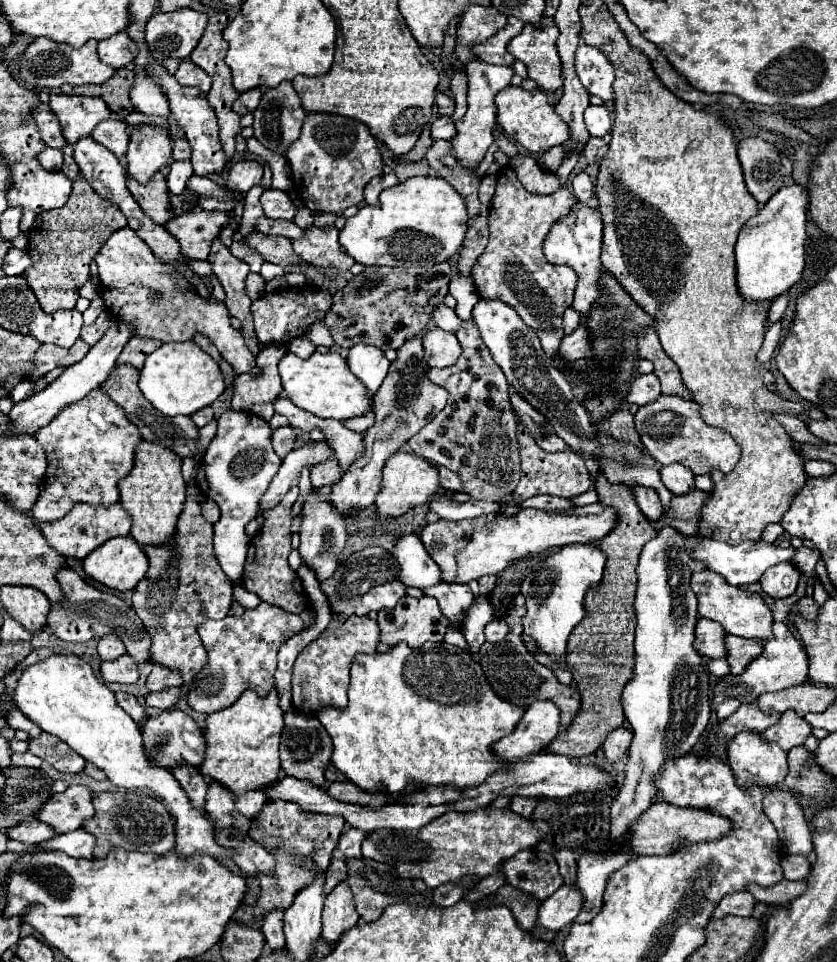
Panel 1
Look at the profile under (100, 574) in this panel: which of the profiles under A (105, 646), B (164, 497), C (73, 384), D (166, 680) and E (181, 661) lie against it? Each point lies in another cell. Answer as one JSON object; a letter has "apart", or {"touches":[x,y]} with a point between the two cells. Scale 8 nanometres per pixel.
{"A":"apart","B":{"touches":[136,542]},"C":"apart","D":"apart","E":{"touches":[146,571]}}

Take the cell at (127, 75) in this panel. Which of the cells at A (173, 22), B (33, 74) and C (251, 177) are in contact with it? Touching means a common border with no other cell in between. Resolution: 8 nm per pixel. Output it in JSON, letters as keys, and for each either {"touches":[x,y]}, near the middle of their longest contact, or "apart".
{"A":"apart","B":{"touches":[88,83]},"C":"apart"}

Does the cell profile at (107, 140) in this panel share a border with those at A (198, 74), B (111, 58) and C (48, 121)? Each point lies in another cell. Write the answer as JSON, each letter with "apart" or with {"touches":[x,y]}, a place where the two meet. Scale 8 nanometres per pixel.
{"A":"apart","B":"apart","C":"apart"}

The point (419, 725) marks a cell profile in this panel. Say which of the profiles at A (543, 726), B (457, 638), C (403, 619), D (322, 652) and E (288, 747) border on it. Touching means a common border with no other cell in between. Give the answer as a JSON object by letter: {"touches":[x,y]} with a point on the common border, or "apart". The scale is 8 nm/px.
{"A":{"touches":[504,737]},"B":{"touches":[455,645]},"C":{"touches":[416,647]},"D":{"touches":[349,682]},"E":{"touches":[329,737]}}

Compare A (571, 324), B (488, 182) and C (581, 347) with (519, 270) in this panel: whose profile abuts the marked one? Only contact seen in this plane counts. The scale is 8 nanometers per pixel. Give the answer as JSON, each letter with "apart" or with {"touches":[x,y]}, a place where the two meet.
{"A":{"touches":[562,319]},"B":{"touches":[495,189]},"C":{"touches":[557,349]}}

